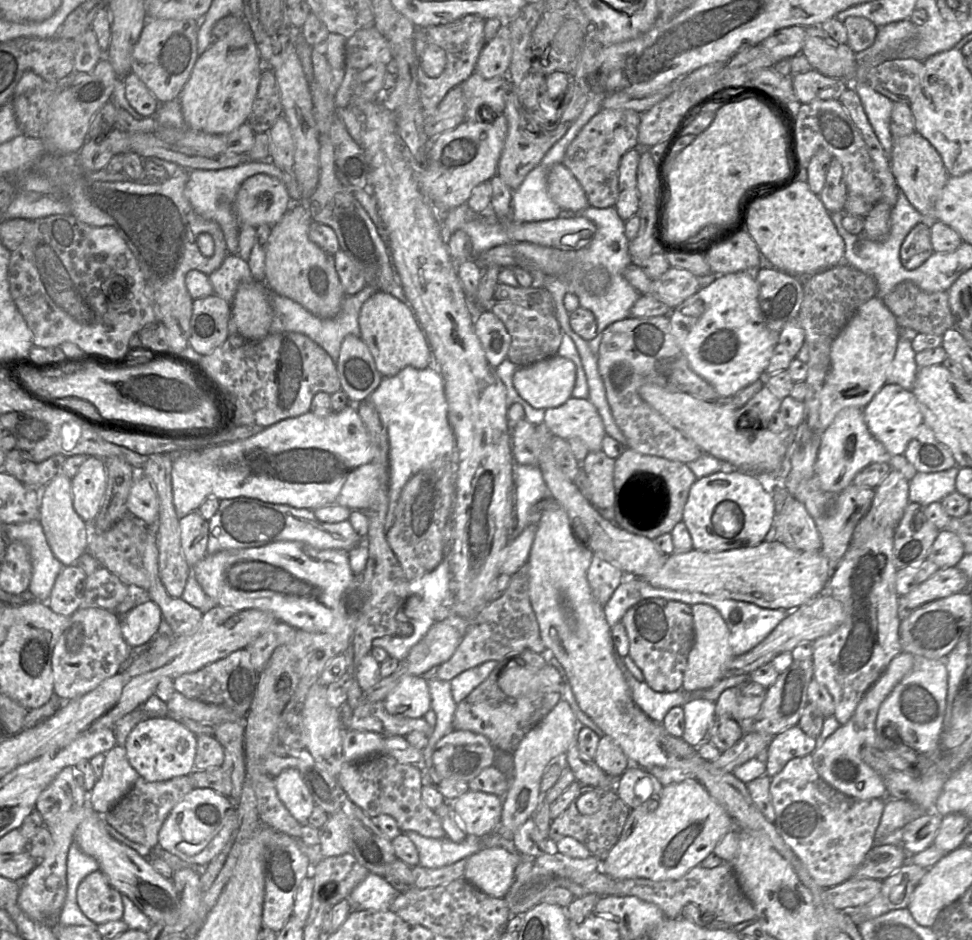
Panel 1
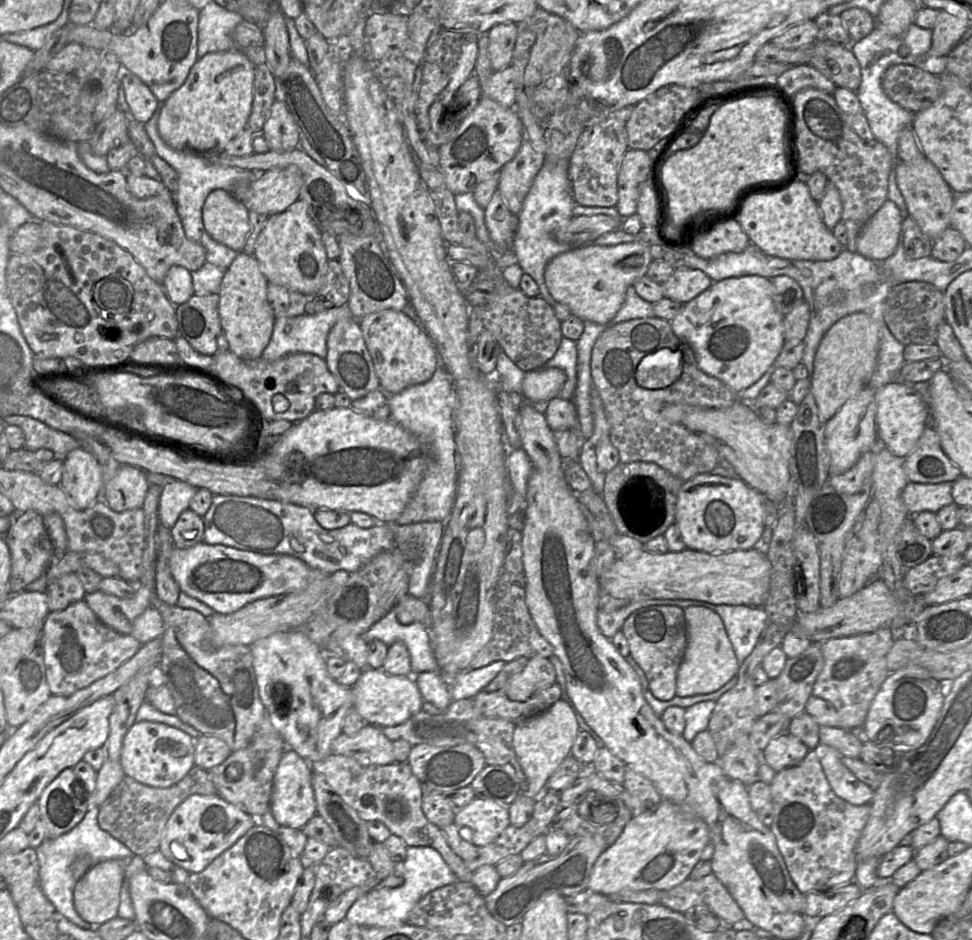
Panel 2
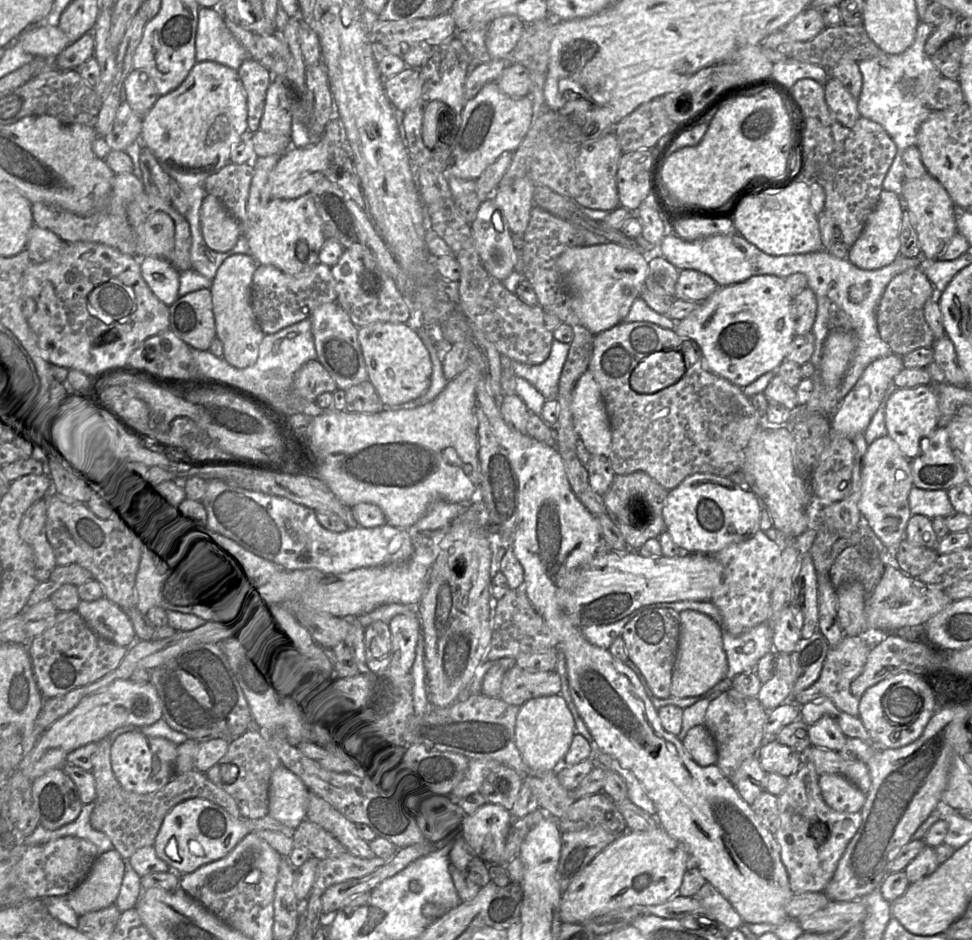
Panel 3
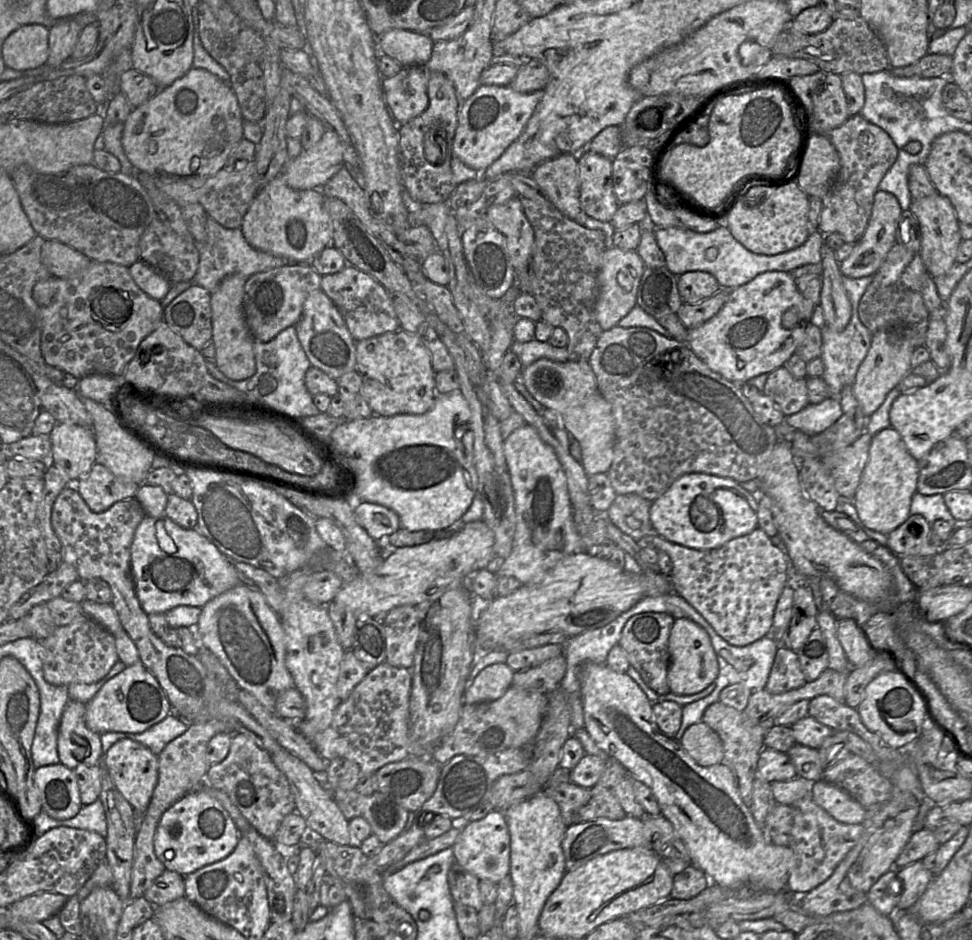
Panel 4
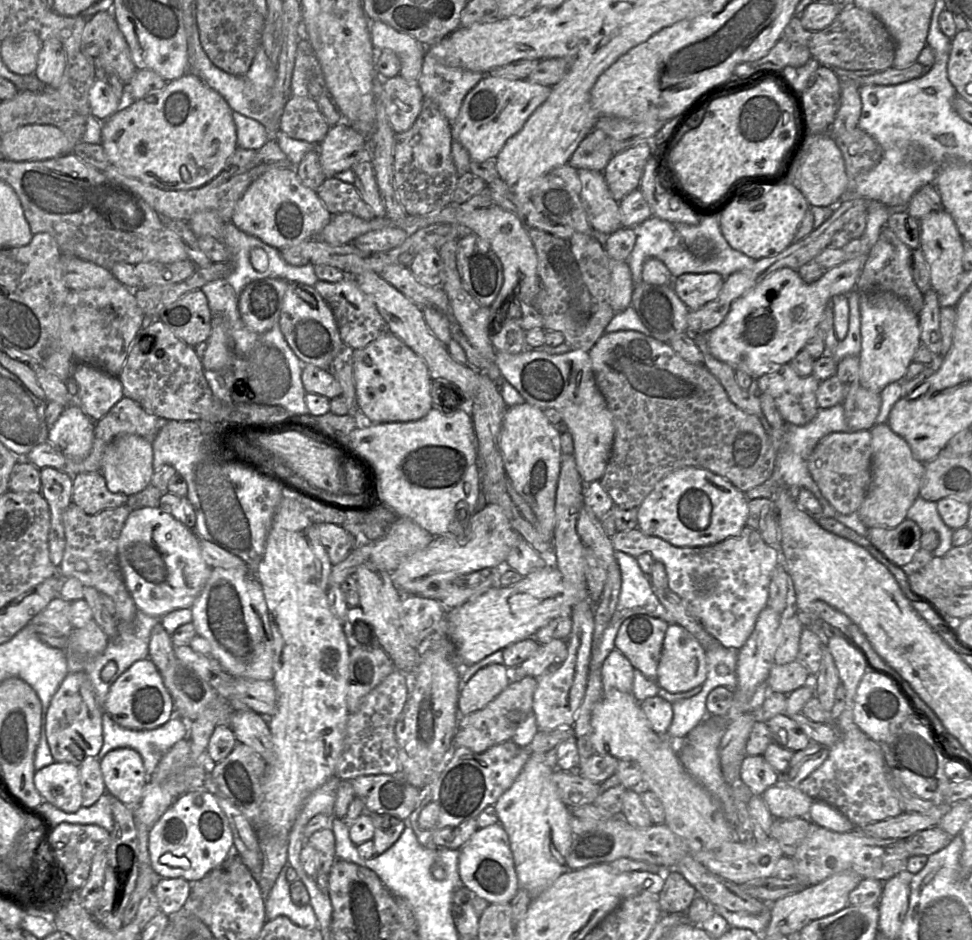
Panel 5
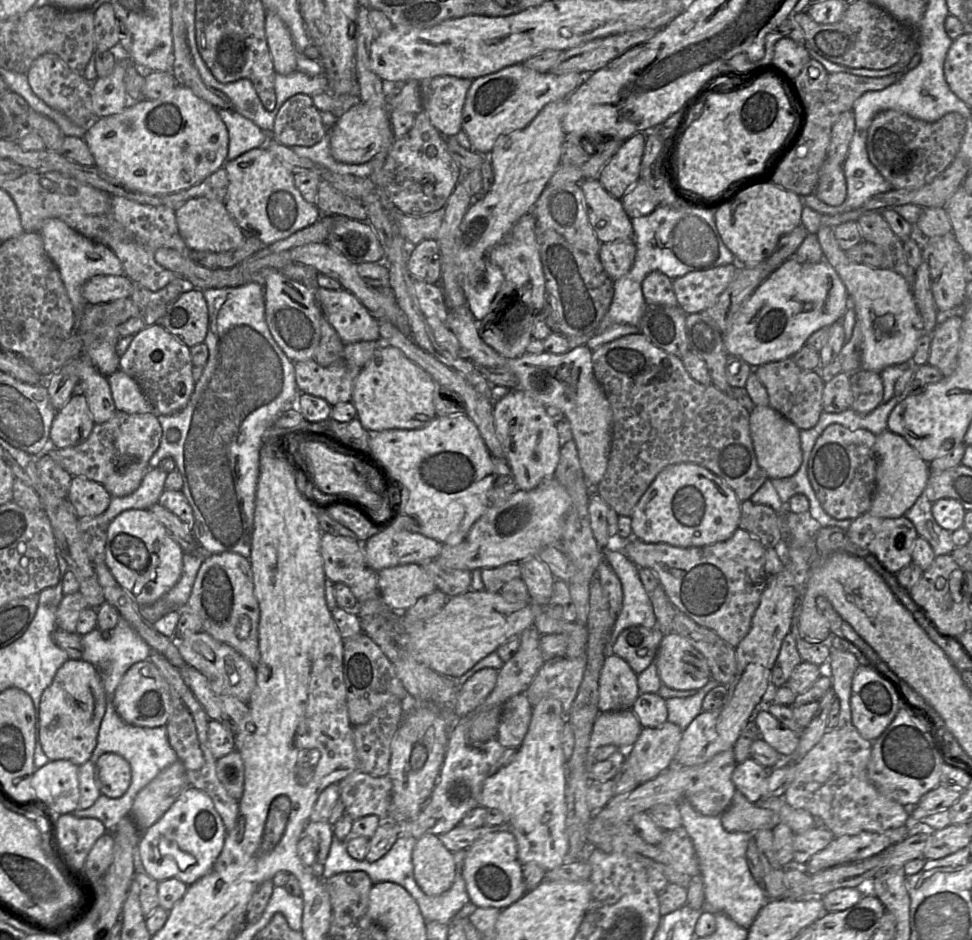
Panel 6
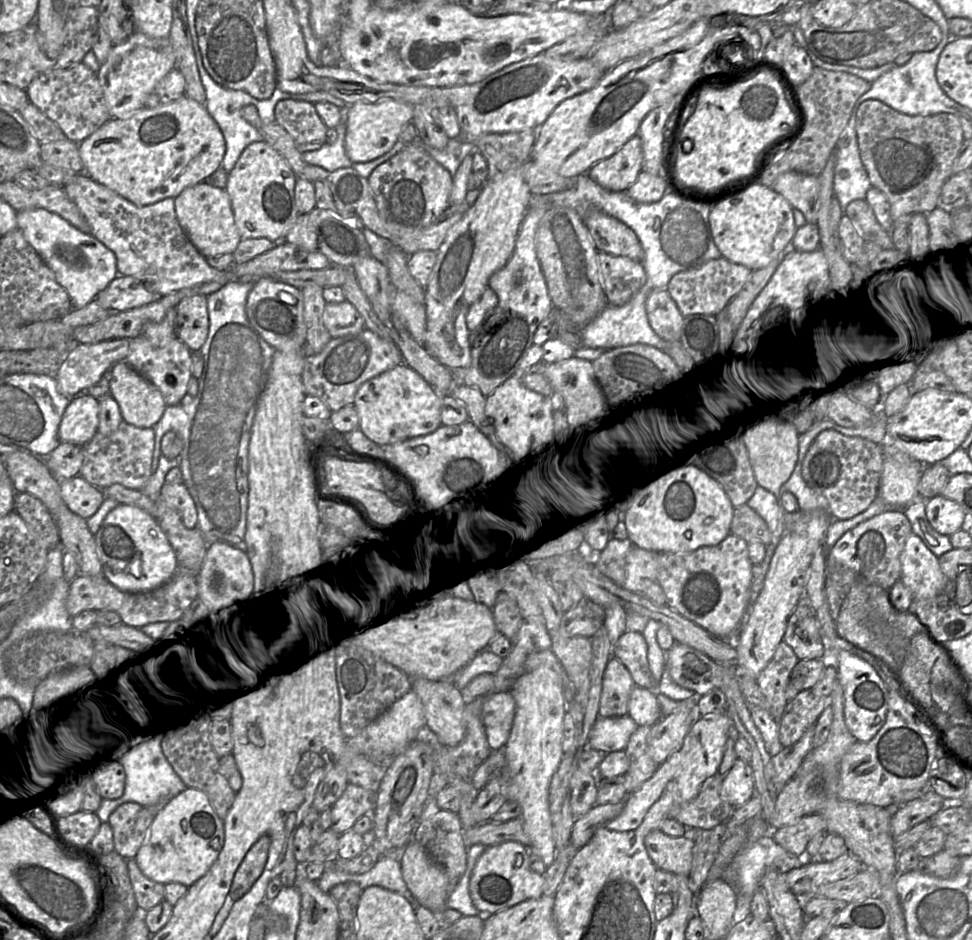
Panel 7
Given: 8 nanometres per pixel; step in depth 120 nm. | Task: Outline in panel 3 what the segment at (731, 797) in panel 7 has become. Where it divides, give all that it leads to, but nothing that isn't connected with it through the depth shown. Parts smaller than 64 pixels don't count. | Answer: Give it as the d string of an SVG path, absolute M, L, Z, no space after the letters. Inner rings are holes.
M768 738L759 748L757 756L766 773L777 773L785 777L795 774L803 761L800 753L775 738Z

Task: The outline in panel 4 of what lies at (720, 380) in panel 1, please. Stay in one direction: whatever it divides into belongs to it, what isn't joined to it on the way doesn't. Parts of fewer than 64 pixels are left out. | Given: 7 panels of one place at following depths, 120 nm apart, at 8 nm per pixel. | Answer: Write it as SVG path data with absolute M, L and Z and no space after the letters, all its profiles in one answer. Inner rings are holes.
M764 272L747 284L730 290L727 301L715 316L696 328L688 330L688 343L696 356L711 370L741 385L760 374L771 373L788 361L803 341L813 311L814 305L798 291L796 279L791 273Z

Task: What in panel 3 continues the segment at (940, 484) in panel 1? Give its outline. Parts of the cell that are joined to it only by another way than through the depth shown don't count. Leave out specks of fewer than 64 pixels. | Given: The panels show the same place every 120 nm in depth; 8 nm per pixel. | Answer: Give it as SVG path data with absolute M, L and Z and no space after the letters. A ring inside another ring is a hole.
M913 486L909 492L908 502L912 515L924 515L934 519L956 513L949 501L947 490L925 490Z

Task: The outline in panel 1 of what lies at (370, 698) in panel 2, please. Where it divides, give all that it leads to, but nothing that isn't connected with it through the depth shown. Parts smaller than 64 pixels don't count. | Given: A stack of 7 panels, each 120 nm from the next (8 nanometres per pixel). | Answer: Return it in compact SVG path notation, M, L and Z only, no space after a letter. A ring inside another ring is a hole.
M406 676L383 700L386 711L401 718L421 718L431 709L428 682L422 676Z

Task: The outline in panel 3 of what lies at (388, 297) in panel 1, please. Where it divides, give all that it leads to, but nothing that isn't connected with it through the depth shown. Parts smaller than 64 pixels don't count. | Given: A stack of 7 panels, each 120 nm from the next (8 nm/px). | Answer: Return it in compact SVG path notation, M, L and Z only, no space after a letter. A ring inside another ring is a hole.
M375 322L359 328L357 335L368 378L386 408L396 408L423 395L430 386L432 362L429 351L417 331L407 323Z

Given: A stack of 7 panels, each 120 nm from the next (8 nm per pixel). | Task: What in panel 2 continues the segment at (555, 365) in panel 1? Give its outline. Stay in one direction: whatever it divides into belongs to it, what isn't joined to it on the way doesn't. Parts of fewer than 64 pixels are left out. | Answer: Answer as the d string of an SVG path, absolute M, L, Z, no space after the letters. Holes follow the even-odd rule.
M541 367L524 372L522 395L529 403L549 401L557 397L566 381L564 371L556 367Z

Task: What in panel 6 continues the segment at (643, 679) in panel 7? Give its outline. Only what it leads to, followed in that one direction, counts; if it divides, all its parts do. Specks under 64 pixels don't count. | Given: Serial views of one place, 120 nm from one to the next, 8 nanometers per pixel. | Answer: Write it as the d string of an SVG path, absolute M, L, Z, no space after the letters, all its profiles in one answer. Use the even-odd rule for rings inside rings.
M631 626L615 640L610 653L624 659L636 675L644 672L655 661L665 635L656 627Z

